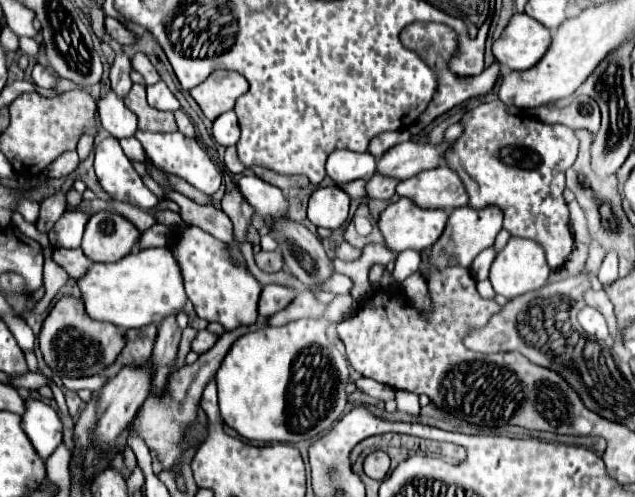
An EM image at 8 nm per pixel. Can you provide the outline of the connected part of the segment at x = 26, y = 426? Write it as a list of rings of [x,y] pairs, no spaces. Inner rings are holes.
[[[25,399],[25,415],[21,415],[21,427],[29,441],[37,449],[41,459],[47,459],[55,447],[63,441],[63,423],[53,407],[39,399]]]

